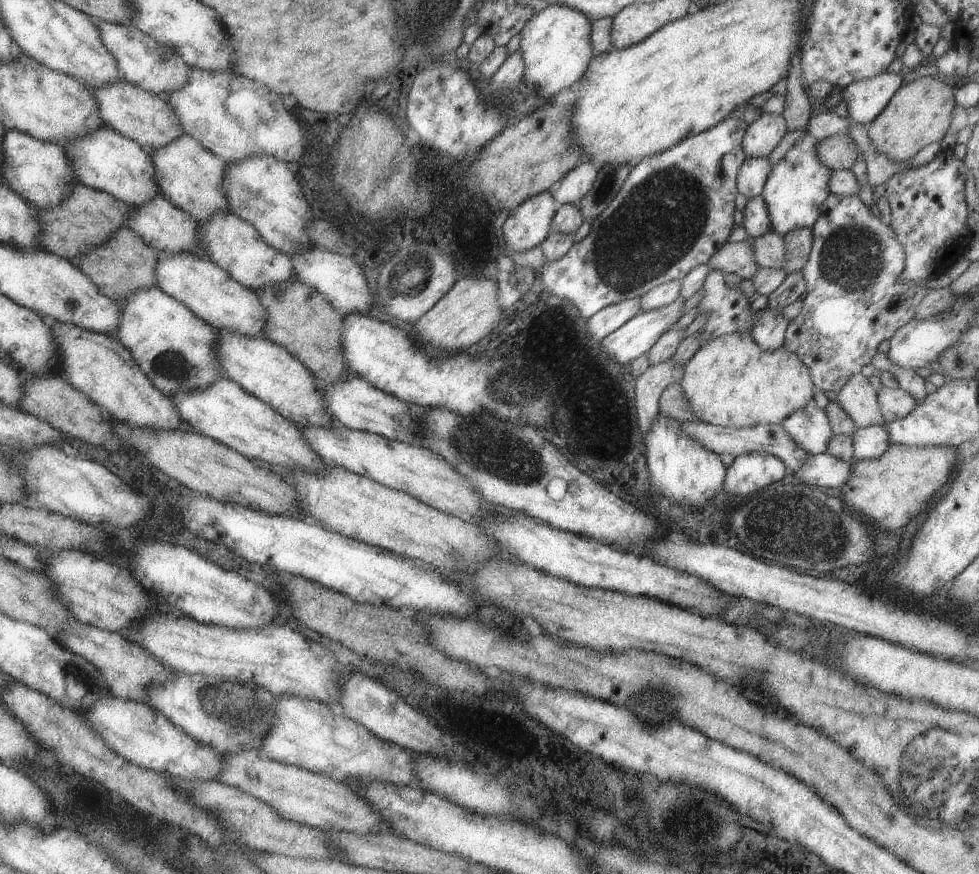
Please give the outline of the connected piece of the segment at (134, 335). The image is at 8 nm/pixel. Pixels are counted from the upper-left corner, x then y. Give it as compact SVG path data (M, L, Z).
M157 286L137 288L115 304L121 310L121 316L117 330L107 336L121 342L155 390L171 398L181 390L203 390L223 376L215 358L217 332L203 320L195 318L183 304L163 294Z

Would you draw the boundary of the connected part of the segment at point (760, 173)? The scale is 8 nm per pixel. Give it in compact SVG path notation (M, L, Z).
M745 158L739 172L737 172L737 194L753 200L761 196L763 184L771 170L769 160L765 158Z

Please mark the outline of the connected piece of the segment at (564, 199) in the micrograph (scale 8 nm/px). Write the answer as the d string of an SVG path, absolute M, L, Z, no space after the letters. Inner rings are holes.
M583 160L583 164L579 164L577 168L571 168L571 172L567 172L567 176L559 182L557 190L551 192L551 198L561 206L565 206L565 204L573 206L587 194L587 190L591 190L595 176L597 176L597 170L589 162Z

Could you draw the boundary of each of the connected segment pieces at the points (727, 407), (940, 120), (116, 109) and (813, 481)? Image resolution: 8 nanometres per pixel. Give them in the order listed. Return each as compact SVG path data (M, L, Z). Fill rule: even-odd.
M745 334L721 336L699 348L681 370L679 388L697 422L737 430L781 424L789 414L813 402L809 370L785 348L761 352Z
M923 76L913 82L903 84L893 96L891 102L867 124L867 138L877 154L883 154L889 162L909 164L919 150L929 144L941 142L947 134L951 110L955 106L953 90L941 82L941 78Z
M119 78L113 84L105 84L99 88L89 88L95 102L97 102L97 114L99 120L109 126L113 132L133 140L141 148L163 148L165 144L171 144L177 140L181 132L181 124L177 122L177 116L173 114L167 100L155 92L147 92L139 88L137 84L131 84L123 78Z
M815 454L809 456L795 472L789 472L793 478L797 478L801 484L813 486L813 488L841 488L849 476L851 476L851 460L839 460L831 454Z

